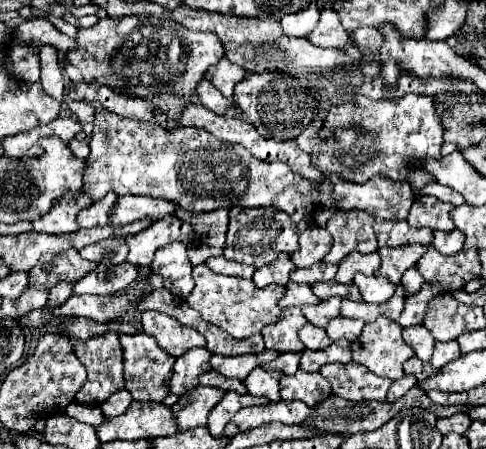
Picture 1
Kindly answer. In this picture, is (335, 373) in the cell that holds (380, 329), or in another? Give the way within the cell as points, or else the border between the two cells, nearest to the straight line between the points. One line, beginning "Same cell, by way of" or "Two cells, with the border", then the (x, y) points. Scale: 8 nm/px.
Two cells, with the border (352, 361), (358, 362), (359, 364), (366, 366), (371, 372), (374, 372), (379, 376), (386, 376), (387, 378), (390, 378), (392, 381)

